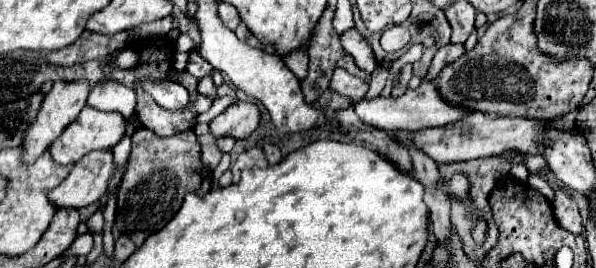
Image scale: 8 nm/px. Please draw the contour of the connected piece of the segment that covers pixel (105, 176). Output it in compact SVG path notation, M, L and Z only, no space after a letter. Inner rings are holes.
M99 150L85 154L67 178L49 192L49 202L57 208L83 208L101 200L113 172L113 152Z

